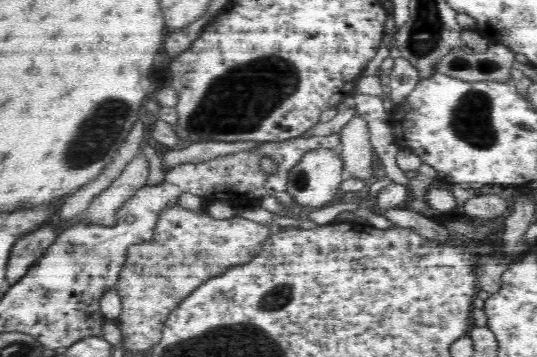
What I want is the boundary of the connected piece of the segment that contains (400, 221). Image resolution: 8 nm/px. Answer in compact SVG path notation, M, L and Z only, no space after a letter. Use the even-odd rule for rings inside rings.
M389 208L385 211L380 211L379 215L383 216L383 218L388 218L396 227L412 229L418 234L426 236L426 238L449 241L448 236L451 237L452 234L452 231L448 227L444 227L442 223L433 221L417 213L414 209Z

